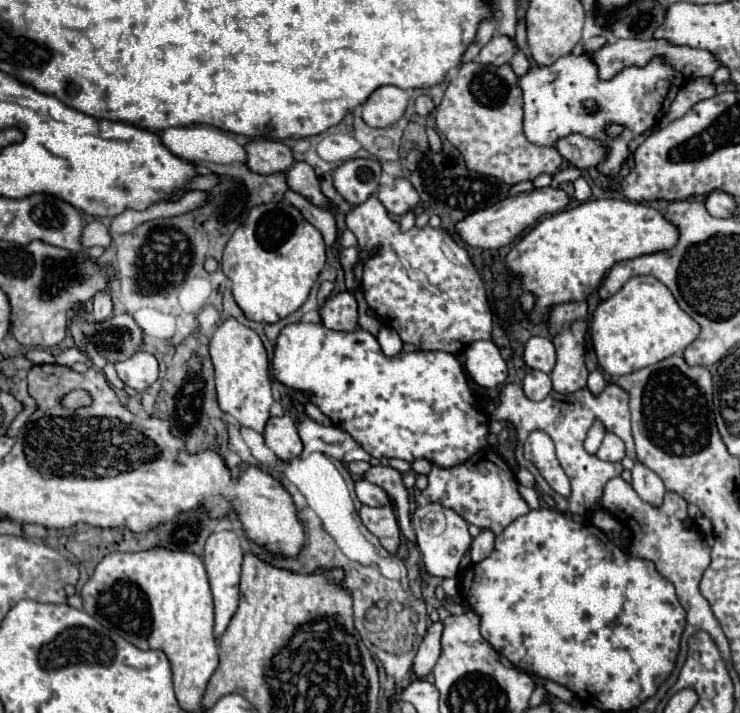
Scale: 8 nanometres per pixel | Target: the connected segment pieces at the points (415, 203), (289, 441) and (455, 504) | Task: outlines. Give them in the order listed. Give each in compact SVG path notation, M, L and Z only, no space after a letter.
M397 178L393 190L387 186L381 186L377 196L379 196L379 202L393 216L403 216L403 214L407 214L407 210L415 212L417 216L425 212L423 204L419 200L419 194L415 192L415 188L411 186L411 182L407 178Z
M289 414L271 416L265 424L263 436L265 436L267 448L271 452L275 452L275 456L285 462L291 458L297 458L303 450L301 438L297 434L297 426Z
M485 448L471 456L467 462L451 468L433 466L429 472L429 486L421 492L429 502L437 502L445 508L455 510L469 524L491 530L499 536L515 518L529 512L525 498L519 492L519 482L507 462L491 448Z

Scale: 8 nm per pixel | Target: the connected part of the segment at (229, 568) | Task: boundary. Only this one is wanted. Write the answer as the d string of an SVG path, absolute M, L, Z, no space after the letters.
M223 530L223 532L213 532L207 538L205 552L203 552L203 562L207 568L209 576L209 586L213 592L215 600L215 638L219 638L229 620L233 618L237 610L237 600L239 600L239 578L241 578L241 560L243 560L243 550L239 544L239 536L233 530Z

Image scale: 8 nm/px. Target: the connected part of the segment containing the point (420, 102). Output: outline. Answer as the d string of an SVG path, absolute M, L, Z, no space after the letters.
M419 96L415 100L415 112L419 116L429 116L433 112L433 108L435 108L435 104L433 104L433 100L429 96Z

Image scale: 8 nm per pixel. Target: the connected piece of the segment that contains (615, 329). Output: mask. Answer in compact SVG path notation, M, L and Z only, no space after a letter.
M633 276L617 294L597 306L591 320L591 338L599 366L613 378L657 364L673 354L683 354L699 332L699 324L679 308L671 290L653 276Z

